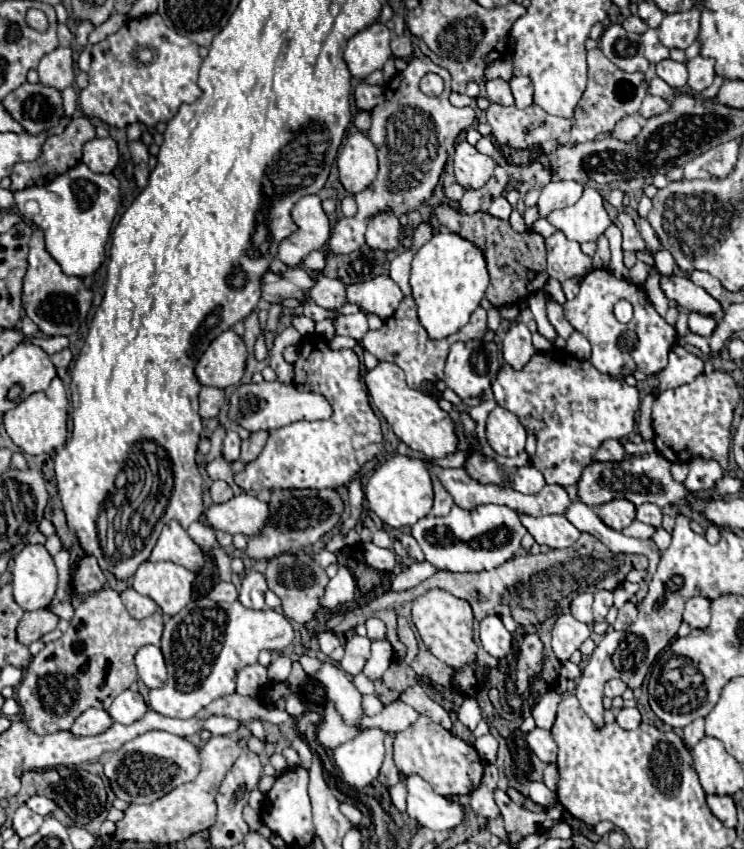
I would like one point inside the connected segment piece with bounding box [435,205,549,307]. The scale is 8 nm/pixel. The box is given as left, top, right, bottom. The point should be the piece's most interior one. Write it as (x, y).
(516, 261)

